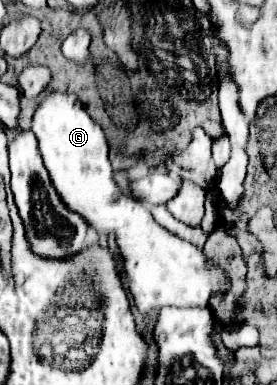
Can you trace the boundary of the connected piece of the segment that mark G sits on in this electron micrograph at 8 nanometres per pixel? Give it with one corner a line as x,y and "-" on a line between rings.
59,91
47,95
35,111
31,131
37,137
43,163
65,207
79,213
99,235
115,239
127,287
139,313
153,315
169,305
209,307
209,297
213,293
227,293
229,281
225,271
209,263
201,247
169,233
153,219
149,209
121,191
113,179
103,129
87,115
75,95

